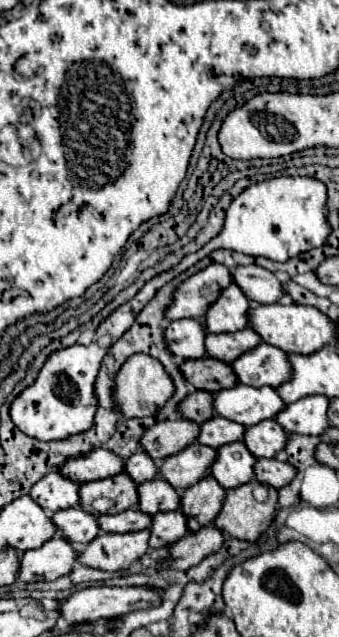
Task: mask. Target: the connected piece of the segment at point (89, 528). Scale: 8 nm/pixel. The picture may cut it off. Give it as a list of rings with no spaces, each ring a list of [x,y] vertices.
[[[81,507],[57,511],[51,519],[57,525],[57,529],[65,535],[65,539],[71,543],[89,543],[99,533],[97,517],[89,515]]]

